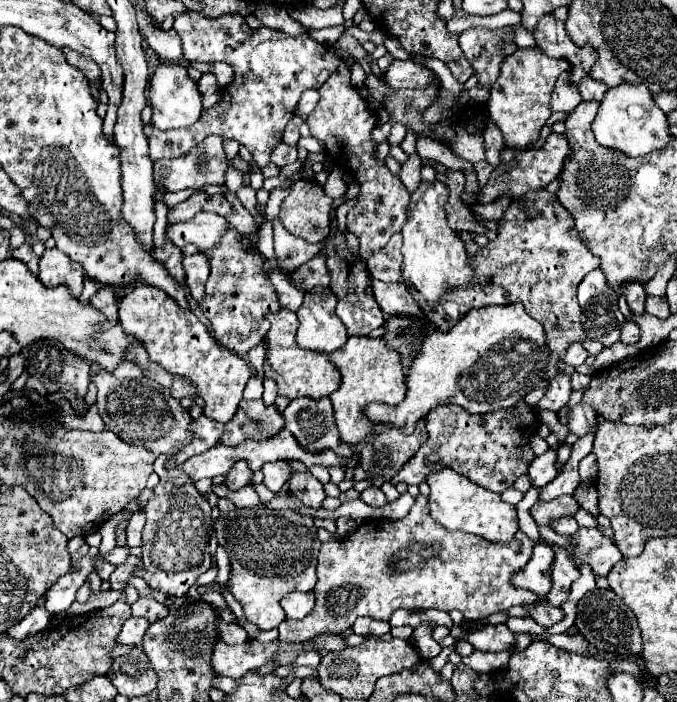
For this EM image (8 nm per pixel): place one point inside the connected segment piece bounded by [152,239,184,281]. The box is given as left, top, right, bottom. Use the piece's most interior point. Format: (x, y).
(170, 255)

